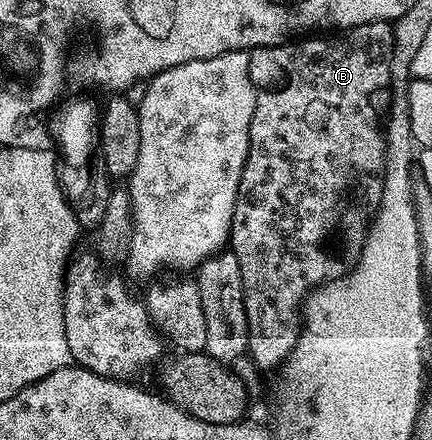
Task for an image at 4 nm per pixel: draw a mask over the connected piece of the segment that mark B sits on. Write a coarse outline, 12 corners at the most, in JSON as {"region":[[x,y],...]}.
{"region":[[394,26],[257,46],[228,249],[248,358],[384,199]]}

